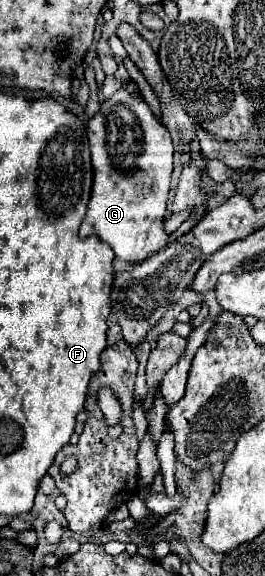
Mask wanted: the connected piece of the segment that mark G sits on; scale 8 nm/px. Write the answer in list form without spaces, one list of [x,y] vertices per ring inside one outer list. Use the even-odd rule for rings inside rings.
[[[127,86],[115,92],[101,108],[105,110],[95,114],[87,124],[93,188],[79,238],[95,234],[111,246],[115,258],[137,264],[169,244],[163,216],[173,170],[171,136],[145,100],[129,94]]]

